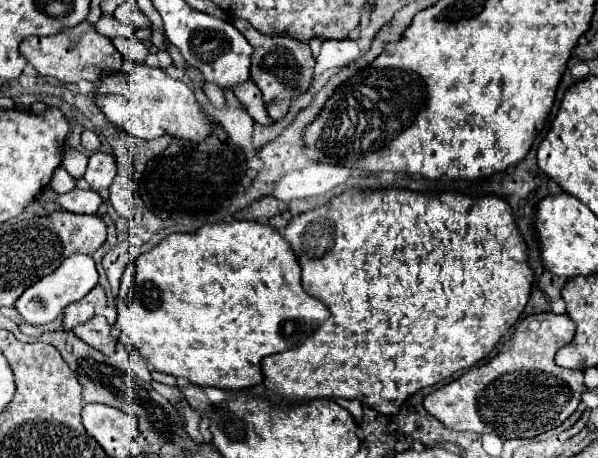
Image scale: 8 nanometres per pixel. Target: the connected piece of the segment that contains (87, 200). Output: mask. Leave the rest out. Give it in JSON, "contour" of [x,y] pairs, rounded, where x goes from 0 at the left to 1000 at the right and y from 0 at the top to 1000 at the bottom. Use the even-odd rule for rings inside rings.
{"contour":[[[122,413],[109,426],[95,426],[92,439],[102,448],[102,456],[115,461],[115,465],[139,465],[139,469],[162,469],[172,434],[162,417],[149,413],[149,417],[135,417],[135,413]]]}

